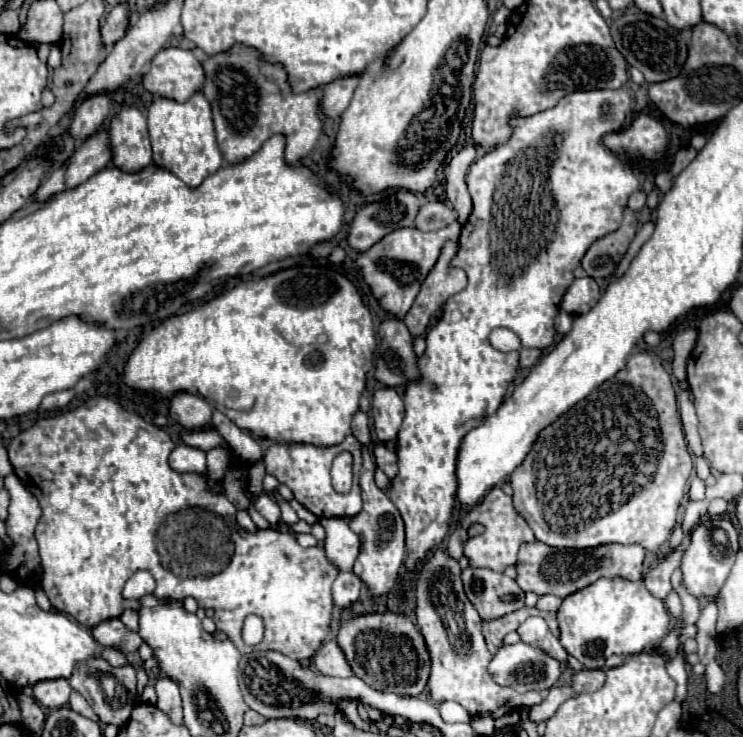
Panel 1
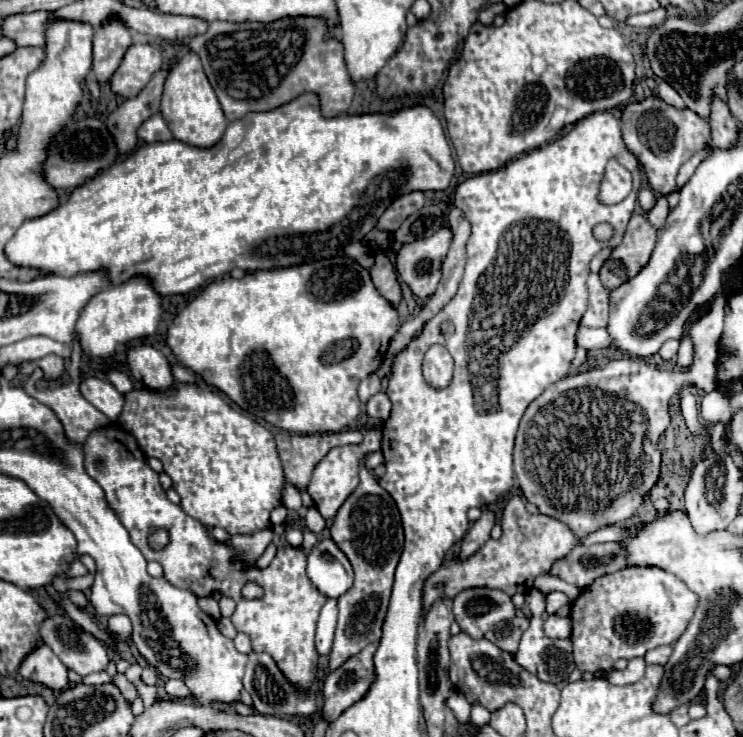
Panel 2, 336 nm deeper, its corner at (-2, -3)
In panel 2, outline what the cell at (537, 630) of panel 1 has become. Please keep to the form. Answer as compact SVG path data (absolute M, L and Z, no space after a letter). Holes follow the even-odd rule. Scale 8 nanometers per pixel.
M550 616L544 622L544 632L548 638L570 638L572 634L572 620L562 618L562 616Z

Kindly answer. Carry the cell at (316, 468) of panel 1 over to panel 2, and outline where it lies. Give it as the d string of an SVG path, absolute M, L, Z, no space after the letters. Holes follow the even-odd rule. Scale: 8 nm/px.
M348 444L348 446L340 446L340 448L332 448L324 460L314 468L310 486L308 486L308 494L312 496L316 508L320 510L320 514L328 520L334 518L338 508L344 504L344 500L354 492L354 488L358 486L358 468L360 462L366 456L366 446L364 444Z

